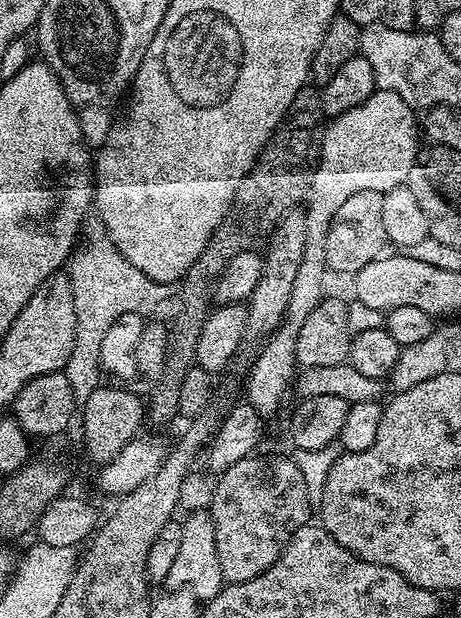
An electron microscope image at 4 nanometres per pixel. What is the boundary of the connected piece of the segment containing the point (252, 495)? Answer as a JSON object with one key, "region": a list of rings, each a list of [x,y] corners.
{"region":[[[255,453],[249,455],[246,459],[236,461],[236,465],[232,465],[226,471],[221,472],[217,476],[218,484],[214,487],[214,496],[210,499],[208,510],[212,521],[216,525],[216,553],[220,553],[220,573],[226,583],[239,583],[240,581],[252,581],[252,577],[260,577],[260,573],[264,573],[264,569],[268,569],[280,557],[280,553],[286,548],[294,536],[297,535],[298,530],[307,526],[306,519],[312,514],[312,508],[308,501],[308,489],[304,489],[304,473],[300,473],[300,469],[294,464],[293,458],[282,455],[261,455]]]}

